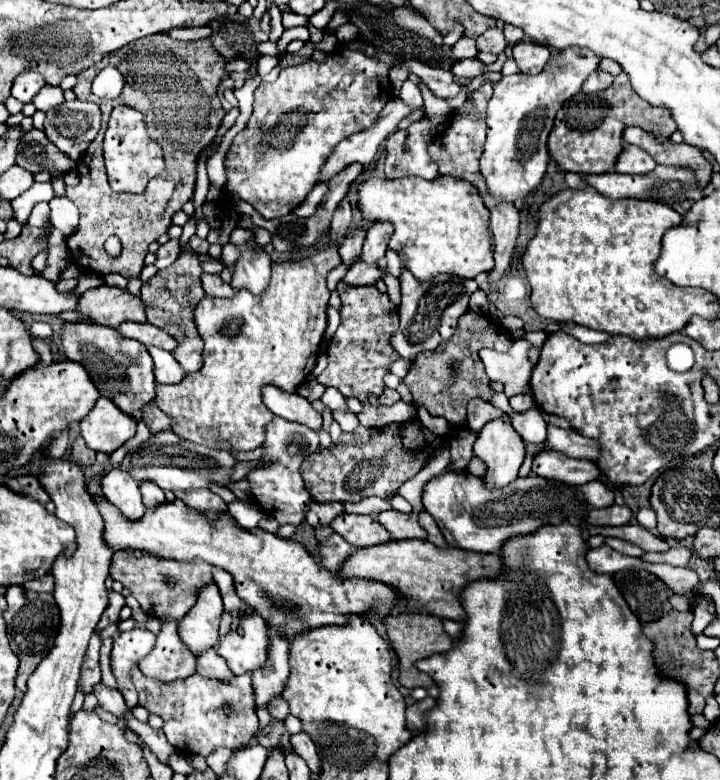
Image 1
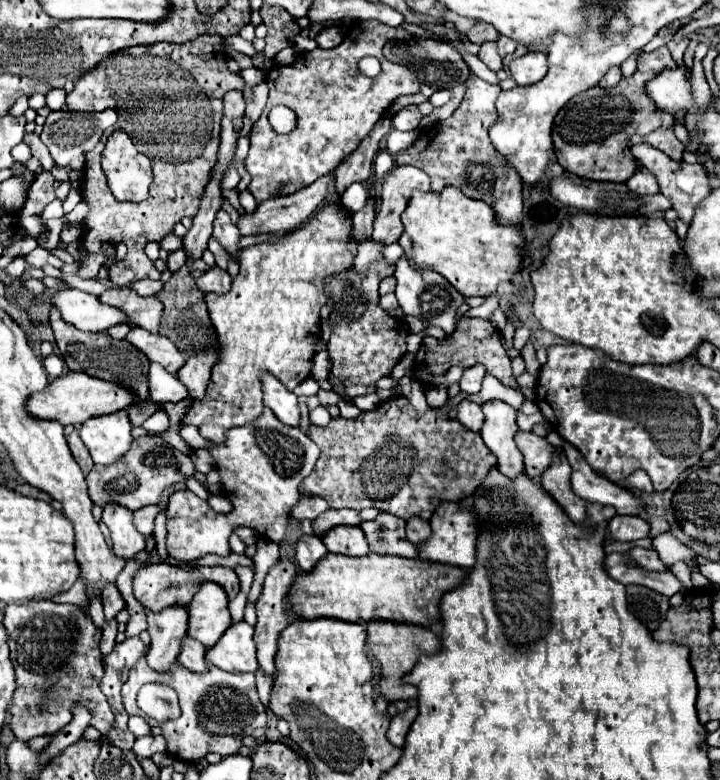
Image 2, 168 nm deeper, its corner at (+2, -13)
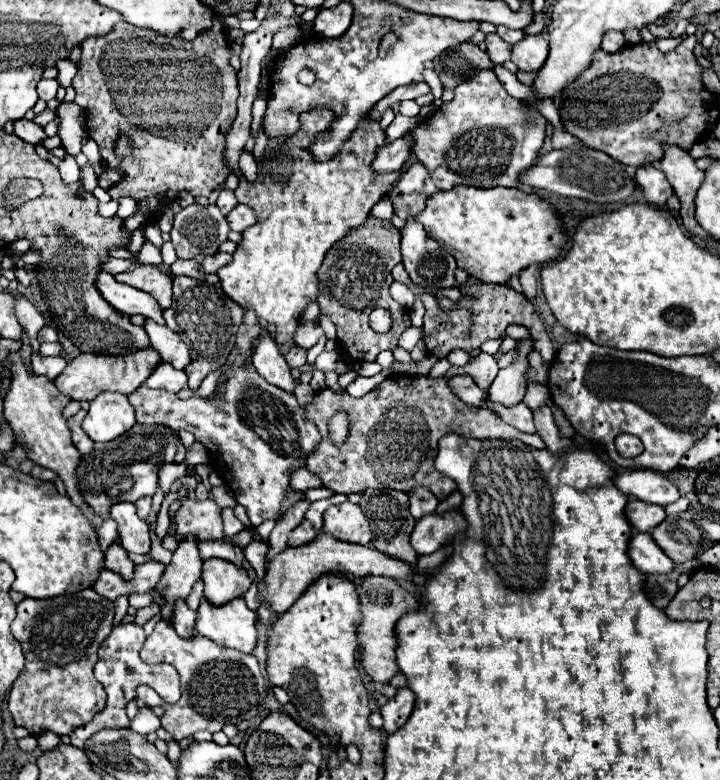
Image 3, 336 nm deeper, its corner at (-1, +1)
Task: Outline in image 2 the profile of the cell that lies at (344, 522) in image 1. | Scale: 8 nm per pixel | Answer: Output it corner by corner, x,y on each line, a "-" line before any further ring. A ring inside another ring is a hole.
335,526
325,532
321,538
329,552
345,554
345,556
365,556
369,554
369,546
365,542
365,534
359,526

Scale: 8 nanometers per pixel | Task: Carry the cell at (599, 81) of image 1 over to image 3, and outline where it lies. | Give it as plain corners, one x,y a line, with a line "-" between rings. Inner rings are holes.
608,32
608,36
604,36
602,40
602,50
608,54
616,54
626,46
624,42
624,34
622,32

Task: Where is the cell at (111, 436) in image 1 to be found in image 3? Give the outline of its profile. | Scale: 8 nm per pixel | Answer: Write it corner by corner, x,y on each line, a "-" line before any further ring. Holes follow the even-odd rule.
104,392
100,396
96,396
90,402
90,410
82,422
84,432
94,440
94,442
110,442
114,438
118,438
120,434
128,432
134,426
134,408
128,402
128,398
124,394
114,394
114,392

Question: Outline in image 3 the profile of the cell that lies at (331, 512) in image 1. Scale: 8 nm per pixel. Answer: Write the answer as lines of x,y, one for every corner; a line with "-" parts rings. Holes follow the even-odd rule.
298,468
298,470
292,474
290,486
292,486
294,490
298,490
298,492
306,492
306,490
310,490
310,488
322,488
322,480
320,480
316,474
308,472
306,468

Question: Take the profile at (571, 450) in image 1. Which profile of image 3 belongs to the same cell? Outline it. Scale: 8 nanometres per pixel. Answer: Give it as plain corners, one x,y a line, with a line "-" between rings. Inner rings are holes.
486,400
486,406
492,412
496,412
506,424
518,428
520,432
526,432
526,434
534,434
536,432
534,418
532,418
532,410
524,402
516,404
516,408
492,408
492,404
488,404
488,400

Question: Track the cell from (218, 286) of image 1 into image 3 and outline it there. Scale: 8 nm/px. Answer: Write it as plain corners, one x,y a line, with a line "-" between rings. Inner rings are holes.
214,254
214,256
208,256
208,258
204,258
204,262
202,262
202,270
206,272
206,274
214,274
214,272
218,272
222,266
226,266
226,264
230,264
232,262
232,256
230,254

